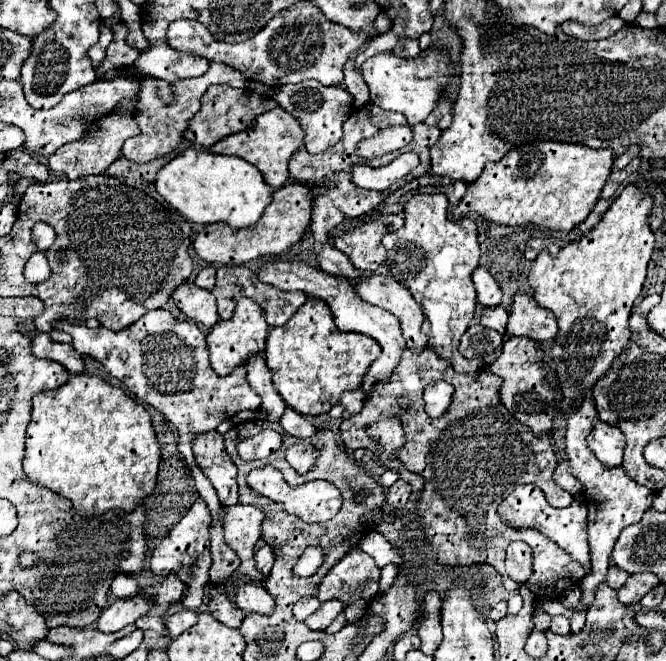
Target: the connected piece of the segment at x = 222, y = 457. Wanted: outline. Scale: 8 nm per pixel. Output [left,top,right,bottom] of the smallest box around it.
[193,432,237,506]

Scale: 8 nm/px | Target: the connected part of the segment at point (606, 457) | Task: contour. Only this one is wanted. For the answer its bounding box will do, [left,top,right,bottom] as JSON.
[587,420,625,468]

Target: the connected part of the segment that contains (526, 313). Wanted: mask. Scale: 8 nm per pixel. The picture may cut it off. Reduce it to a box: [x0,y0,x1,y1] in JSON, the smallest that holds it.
[505,294,559,340]

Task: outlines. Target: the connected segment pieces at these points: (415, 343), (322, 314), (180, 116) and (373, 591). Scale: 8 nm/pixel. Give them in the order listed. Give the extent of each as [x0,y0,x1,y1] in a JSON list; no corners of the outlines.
[[355,276,427,350],[265,298,381,416],[123,62,249,162],[317,546,381,604]]

